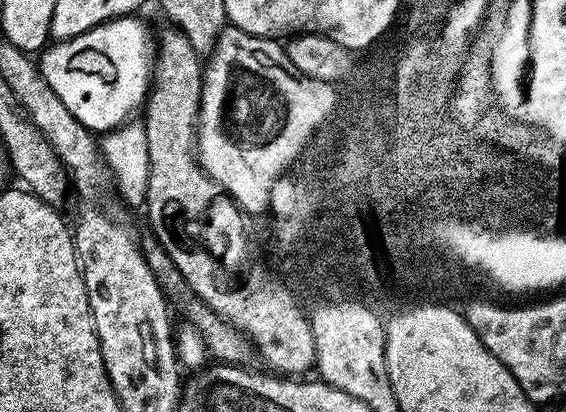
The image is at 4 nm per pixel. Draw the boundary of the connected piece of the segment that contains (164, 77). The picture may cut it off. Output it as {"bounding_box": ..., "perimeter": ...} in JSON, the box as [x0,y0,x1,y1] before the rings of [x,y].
{"bounding_box":[142,28,316,376],"perimeter":[[[167,28],[160,34],[160,39],[155,39],[154,42],[154,61],[152,64],[152,77],[148,88],[148,97],[142,107],[142,125],[146,132],[146,148],[150,152],[150,176],[148,177],[148,197],[146,199],[146,211],[148,210],[148,222],[152,225],[150,230],[151,237],[157,238],[160,242],[160,247],[170,256],[175,273],[179,275],[182,282],[192,289],[191,293],[199,298],[201,302],[207,304],[213,312],[222,320],[226,320],[232,325],[237,332],[243,334],[249,342],[252,343],[255,353],[260,354],[260,358],[269,366],[269,371],[275,372],[280,376],[304,376],[309,369],[310,371],[316,365],[316,349],[314,348],[314,332],[312,331],[312,323],[309,315],[304,314],[304,310],[300,307],[298,299],[292,295],[292,290],[280,278],[275,278],[268,270],[263,270],[262,267],[256,266],[252,270],[252,246],[248,243],[248,230],[244,227],[246,215],[236,201],[224,193],[220,189],[220,185],[210,178],[202,167],[196,156],[196,121],[198,120],[198,112],[200,111],[200,97],[202,96],[202,80],[204,79],[204,67],[202,65],[202,56],[190,44],[190,40],[186,40],[183,32],[175,28]]]}

